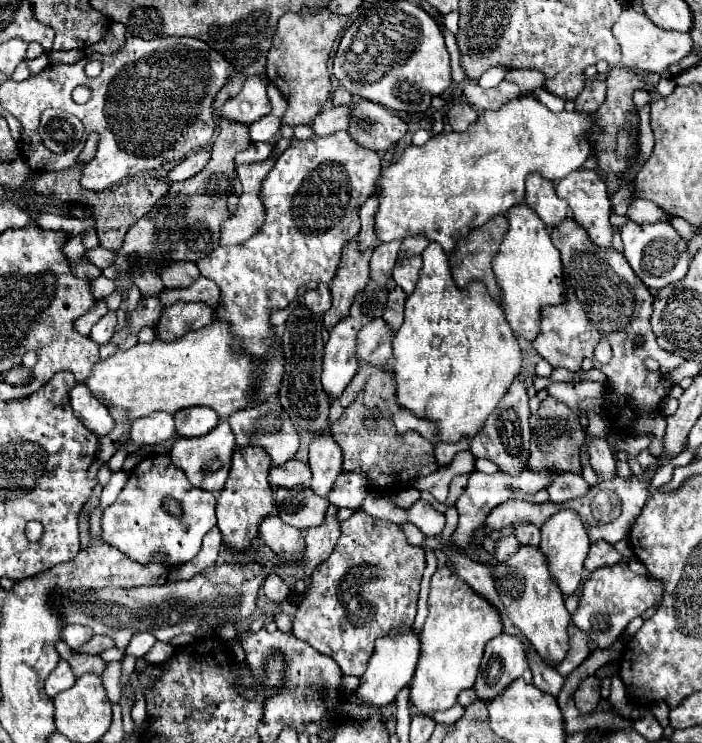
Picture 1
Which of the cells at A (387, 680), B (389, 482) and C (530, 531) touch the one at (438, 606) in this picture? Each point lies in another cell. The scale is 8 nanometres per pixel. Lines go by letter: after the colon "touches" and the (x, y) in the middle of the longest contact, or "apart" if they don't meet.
A: touches (417, 661)
B: apart
C: apart

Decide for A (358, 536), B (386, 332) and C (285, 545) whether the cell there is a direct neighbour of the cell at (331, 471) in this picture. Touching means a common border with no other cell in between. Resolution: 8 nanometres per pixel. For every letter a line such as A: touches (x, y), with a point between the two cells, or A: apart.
A: apart
B: apart
C: apart

